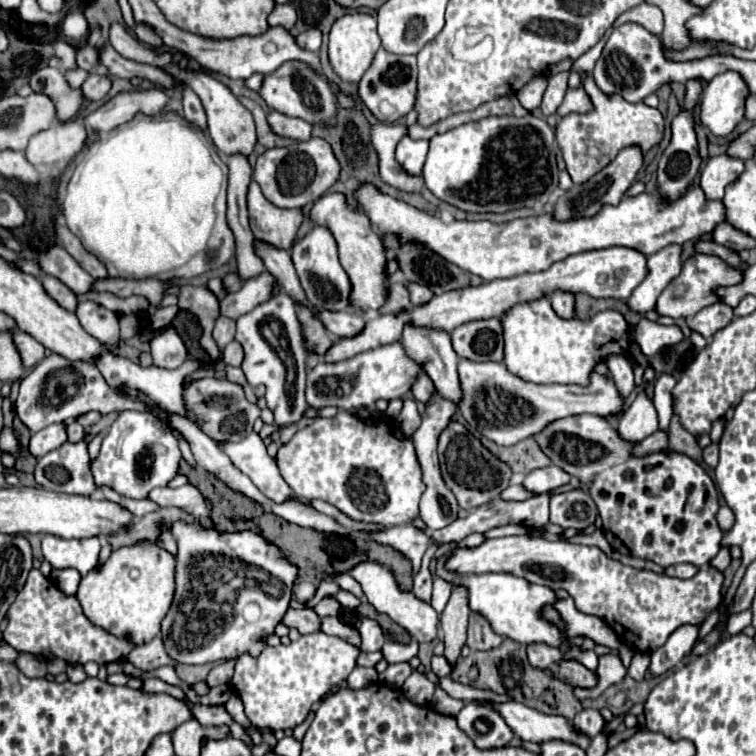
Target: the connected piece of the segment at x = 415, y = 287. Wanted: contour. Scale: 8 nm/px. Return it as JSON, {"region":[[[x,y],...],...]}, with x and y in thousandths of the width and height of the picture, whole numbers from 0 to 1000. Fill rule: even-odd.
{"region":[[[542,374],[542,377],[540,377],[540,385],[542,385],[542,398],[545,398],[548,403],[556,403],[556,401],[561,401],[561,398],[566,398],[566,396],[571,393],[571,385],[563,382],[563,380],[556,377],[556,374]]]}

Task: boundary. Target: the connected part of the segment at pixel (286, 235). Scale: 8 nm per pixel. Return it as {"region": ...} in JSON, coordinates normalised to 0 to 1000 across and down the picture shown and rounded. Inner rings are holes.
{"region":[[[333,239],[328,250],[328,287],[336,313],[365,329],[386,329],[392,308],[399,298],[397,276],[368,276],[362,274]]]}

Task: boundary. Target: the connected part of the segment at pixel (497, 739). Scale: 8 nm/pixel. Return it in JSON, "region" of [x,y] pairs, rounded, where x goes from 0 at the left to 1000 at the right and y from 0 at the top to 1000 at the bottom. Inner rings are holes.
{"region":[[[619,927],[611,940],[603,946],[603,954],[635,991],[648,988],[667,988],[672,985],[683,972],[667,954],[667,948],[653,938],[653,933],[640,927]]]}

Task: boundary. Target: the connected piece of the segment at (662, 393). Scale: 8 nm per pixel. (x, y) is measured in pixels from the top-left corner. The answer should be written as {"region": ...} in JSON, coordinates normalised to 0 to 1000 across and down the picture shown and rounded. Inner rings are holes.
{"region":[[[873,496],[868,509],[865,509],[865,536],[868,536],[876,567],[881,567],[886,562],[886,554],[892,549],[889,515],[892,515],[894,507],[897,507],[897,501],[892,496]]]}

